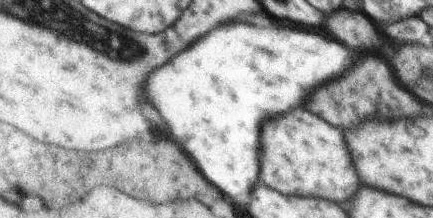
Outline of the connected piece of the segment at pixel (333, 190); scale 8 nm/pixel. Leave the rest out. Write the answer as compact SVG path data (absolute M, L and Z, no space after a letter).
M296 107L289 114L270 119L265 128L264 144L261 183L282 194L344 202L364 183L356 165L352 164L344 132L307 107Z

